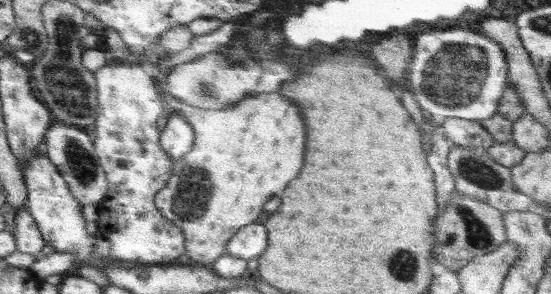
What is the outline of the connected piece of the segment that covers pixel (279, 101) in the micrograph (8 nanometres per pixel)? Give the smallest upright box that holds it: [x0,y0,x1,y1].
[154,88,305,266]

